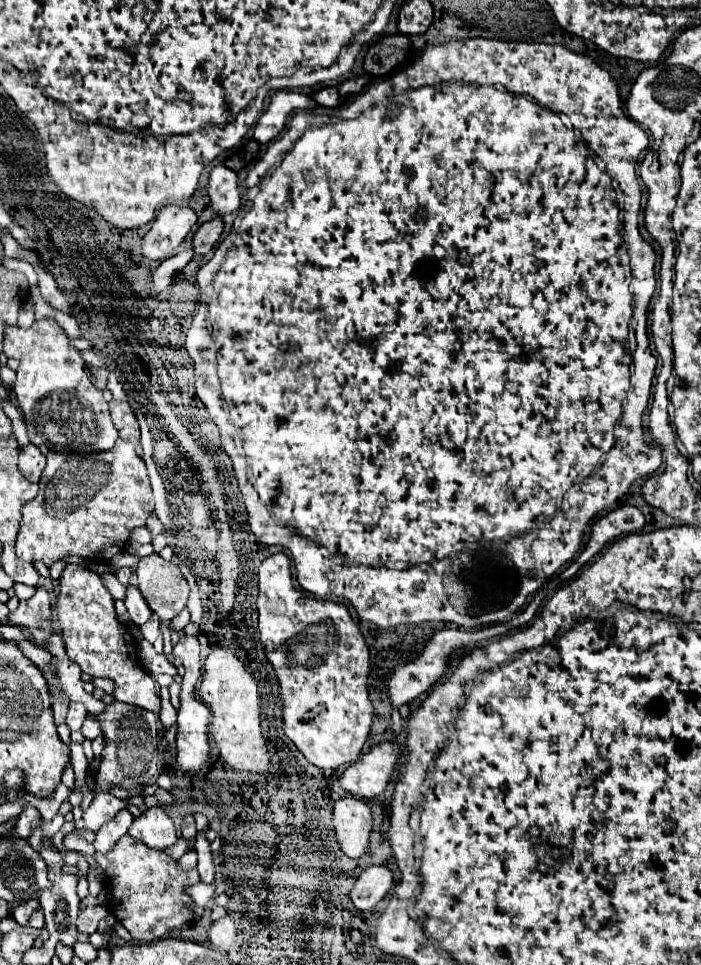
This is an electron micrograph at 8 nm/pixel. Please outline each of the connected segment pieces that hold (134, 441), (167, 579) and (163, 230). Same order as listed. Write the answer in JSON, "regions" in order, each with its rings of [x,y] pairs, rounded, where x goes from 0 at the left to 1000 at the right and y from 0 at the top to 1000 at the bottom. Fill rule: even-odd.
{"regions":[[[[174,415],[157,417],[157,429],[165,446],[171,448],[160,466],[134,468],[128,473],[68,468],[68,481],[57,493],[57,510],[31,526],[31,543],[23,560],[23,574],[31,580],[63,580],[66,587],[74,587],[91,574],[111,574],[123,580],[157,580],[163,574],[177,570],[185,551],[194,545],[205,545],[208,537],[220,531],[220,514],[211,497],[211,487],[205,475],[194,470],[194,462],[200,460],[197,435],[185,419]]],[[[228,574],[203,578],[194,587],[197,609],[211,628],[228,642],[245,642],[268,622],[268,605],[248,582],[234,580]]],[[[248,211],[234,213],[234,216],[228,218],[225,226],[220,228],[214,240],[205,245],[203,263],[205,263],[208,267],[214,267],[214,269],[237,269],[237,267],[243,267],[245,261],[254,259],[254,255],[262,251],[265,242],[277,236],[280,228],[282,228],[282,222],[280,222],[274,216],[268,216],[268,213],[248,213]]]]}

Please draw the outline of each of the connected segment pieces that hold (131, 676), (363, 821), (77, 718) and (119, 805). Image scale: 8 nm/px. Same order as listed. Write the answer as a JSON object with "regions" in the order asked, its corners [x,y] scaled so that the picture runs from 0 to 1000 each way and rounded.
{"regions":[[[[97,584],[86,597],[86,613],[77,626],[77,642],[91,659],[94,676],[103,686],[108,686],[117,696],[131,703],[157,703],[165,707],[163,723],[180,730],[200,732],[220,738],[228,744],[228,723],[223,717],[220,703],[200,692],[194,663],[165,640],[163,620],[146,605],[143,597],[126,589]]],[[[494,825],[476,831],[476,860],[488,883],[499,889],[514,889],[528,877],[531,839],[511,825]]],[[[100,727],[94,750],[100,752],[100,756],[114,756],[120,746],[123,746],[123,742],[126,742],[126,736],[120,734],[117,727]]],[[[137,823],[128,837],[120,841],[120,852],[123,860],[143,860],[151,852],[163,850],[171,839],[180,839],[185,835],[185,827],[165,827],[160,823]]]]}

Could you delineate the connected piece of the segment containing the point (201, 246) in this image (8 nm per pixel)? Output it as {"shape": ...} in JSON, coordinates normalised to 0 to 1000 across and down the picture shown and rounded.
{"shape":[[[314,224],[302,226],[300,230],[291,230],[282,240],[277,242],[274,251],[277,251],[277,259],[280,263],[294,263],[300,261],[311,251],[314,251],[314,245],[320,240],[320,230]]]}

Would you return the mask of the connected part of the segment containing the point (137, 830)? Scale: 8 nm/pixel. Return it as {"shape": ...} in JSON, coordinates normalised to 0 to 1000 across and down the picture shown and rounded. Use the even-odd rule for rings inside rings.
{"shape":[[[208,837],[185,856],[183,864],[188,868],[203,868],[217,881],[234,883],[251,870],[251,856],[231,837]]]}

